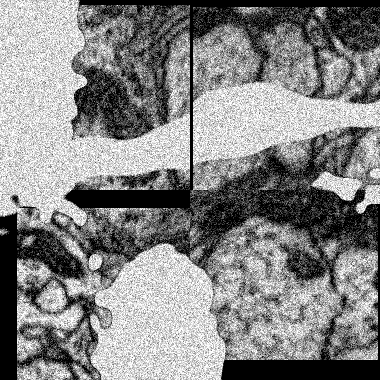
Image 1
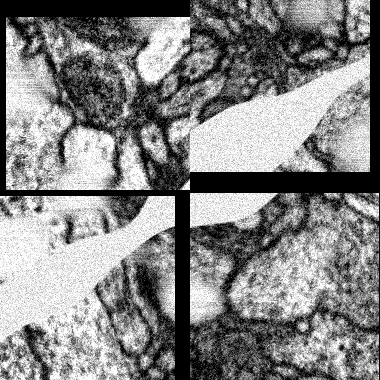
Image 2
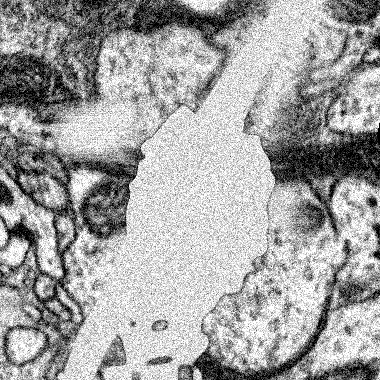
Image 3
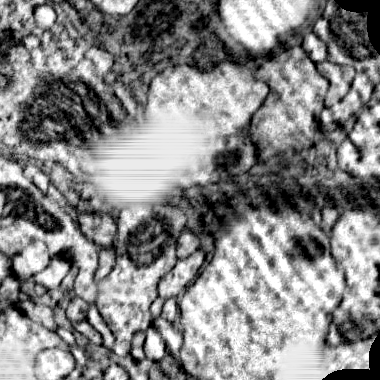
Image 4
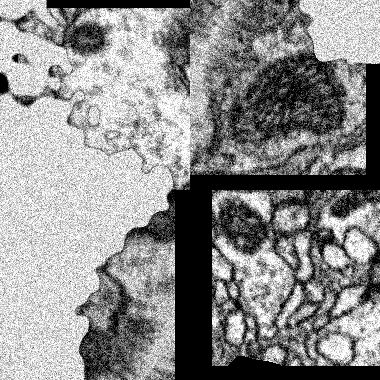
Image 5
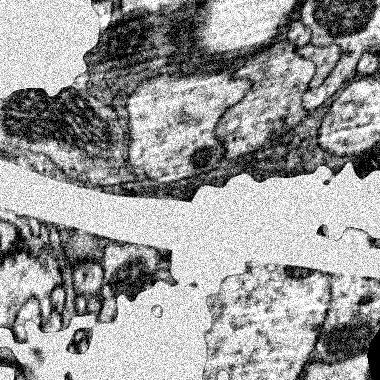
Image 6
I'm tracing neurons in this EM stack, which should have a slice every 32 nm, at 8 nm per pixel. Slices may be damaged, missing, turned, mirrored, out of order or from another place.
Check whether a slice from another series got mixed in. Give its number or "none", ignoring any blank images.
2

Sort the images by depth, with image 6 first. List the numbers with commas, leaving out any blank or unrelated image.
6, 5, 4, 3, 1

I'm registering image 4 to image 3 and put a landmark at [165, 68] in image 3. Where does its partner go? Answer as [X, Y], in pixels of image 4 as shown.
[216, 104]

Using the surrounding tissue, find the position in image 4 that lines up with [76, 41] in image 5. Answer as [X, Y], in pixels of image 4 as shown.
[320, 248]

